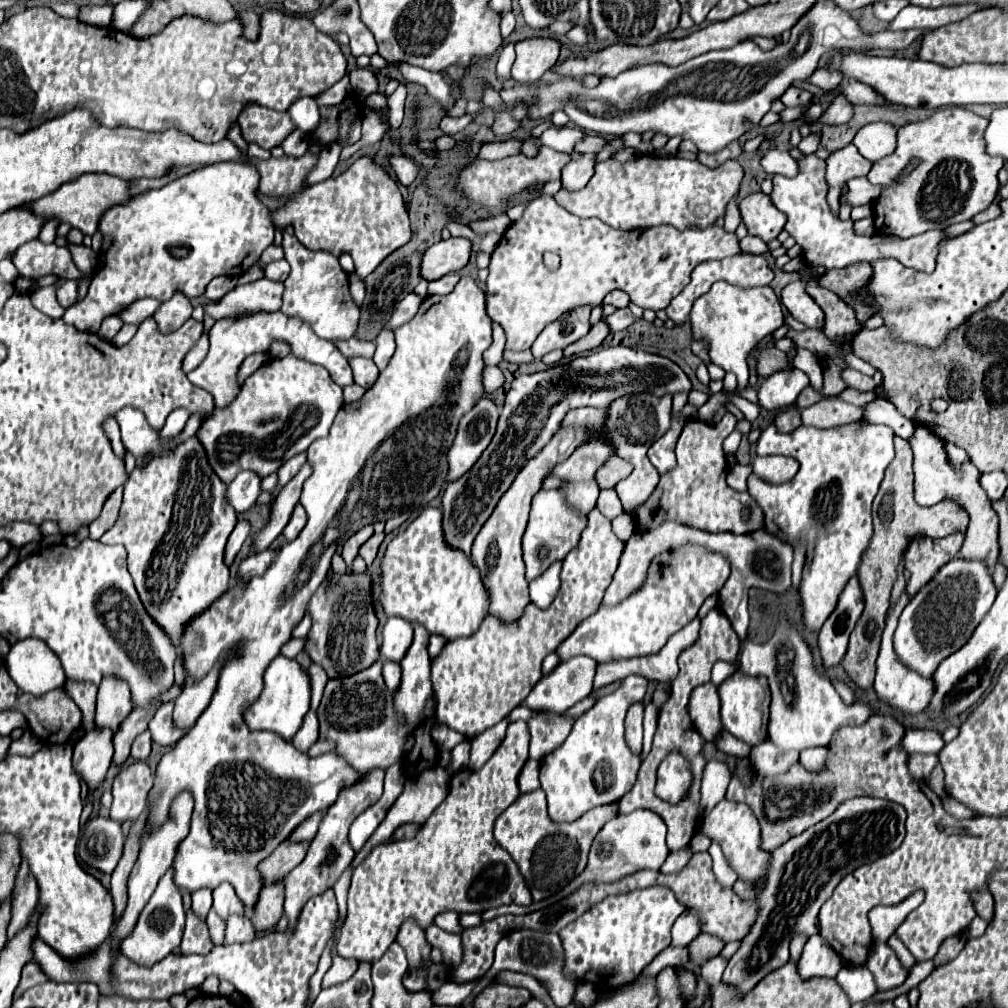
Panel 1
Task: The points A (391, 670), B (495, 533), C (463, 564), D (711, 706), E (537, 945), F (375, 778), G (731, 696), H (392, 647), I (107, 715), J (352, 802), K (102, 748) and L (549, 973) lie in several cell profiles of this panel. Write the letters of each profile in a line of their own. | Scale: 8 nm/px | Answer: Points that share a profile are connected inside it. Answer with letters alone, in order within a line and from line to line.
A
B
C
D
E L
F J
G
H
I
K

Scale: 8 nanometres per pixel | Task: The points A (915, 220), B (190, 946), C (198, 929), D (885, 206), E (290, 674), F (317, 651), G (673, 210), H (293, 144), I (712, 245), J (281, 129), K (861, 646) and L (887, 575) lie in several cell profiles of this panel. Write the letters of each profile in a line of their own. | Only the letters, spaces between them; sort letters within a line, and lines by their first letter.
A D
B C
E
F
G
H
I
J
K L

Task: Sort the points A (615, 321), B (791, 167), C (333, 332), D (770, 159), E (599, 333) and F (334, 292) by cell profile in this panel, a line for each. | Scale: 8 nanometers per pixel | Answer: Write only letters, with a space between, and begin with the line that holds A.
A
B D
C F
E

